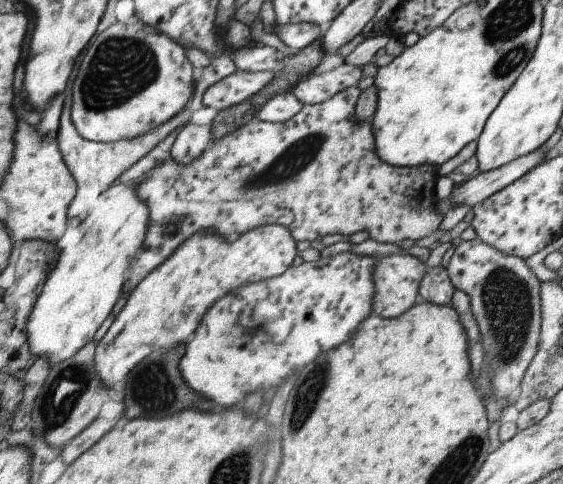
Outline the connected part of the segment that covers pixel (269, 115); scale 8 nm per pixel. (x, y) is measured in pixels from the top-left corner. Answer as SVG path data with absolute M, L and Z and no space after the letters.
M286 91L276 94L272 100L268 100L257 112L255 120L272 123L288 122L302 108L304 108L302 100L294 96L291 91Z

